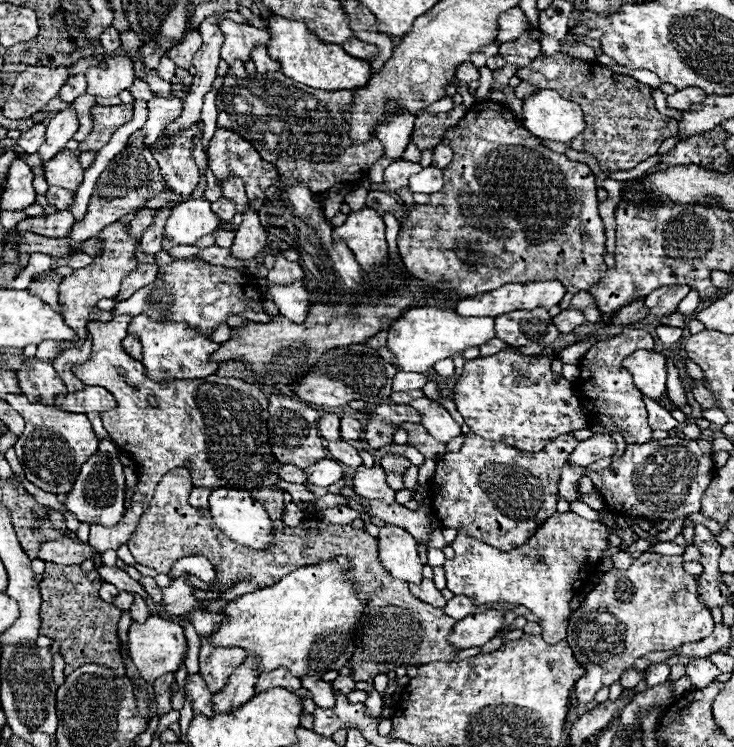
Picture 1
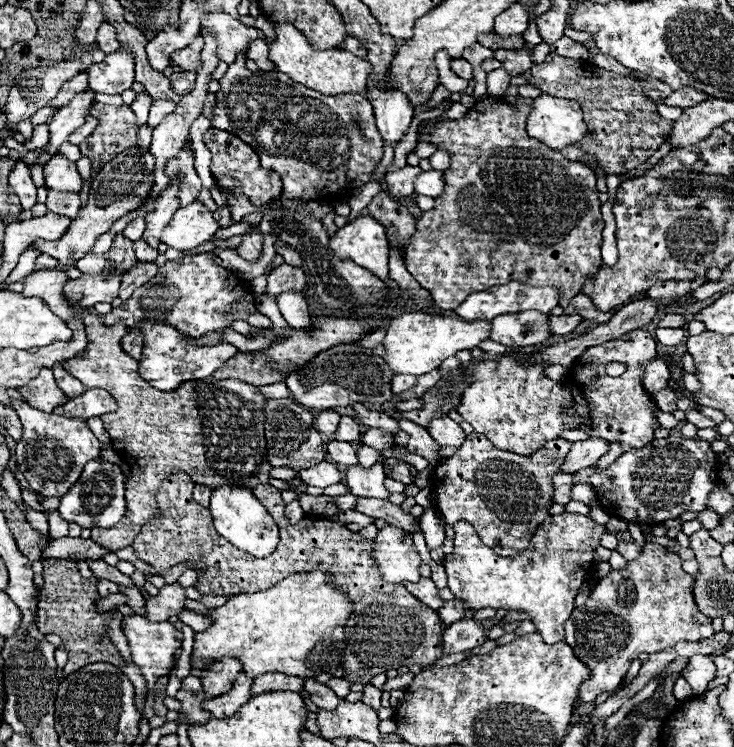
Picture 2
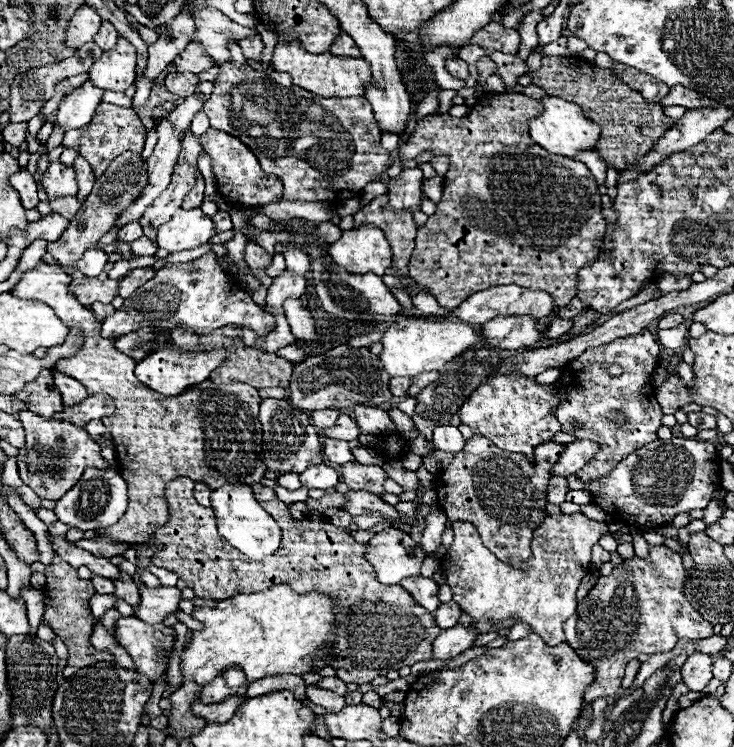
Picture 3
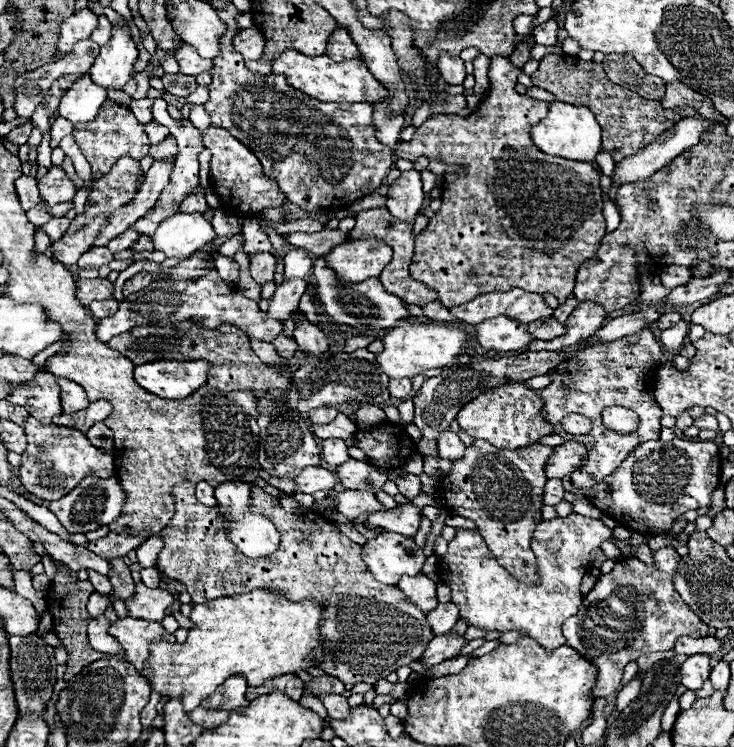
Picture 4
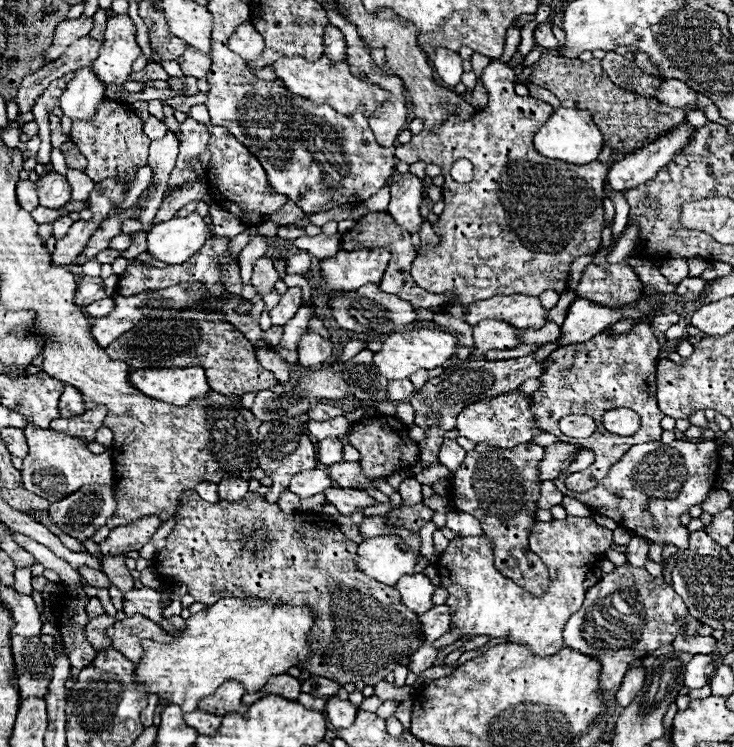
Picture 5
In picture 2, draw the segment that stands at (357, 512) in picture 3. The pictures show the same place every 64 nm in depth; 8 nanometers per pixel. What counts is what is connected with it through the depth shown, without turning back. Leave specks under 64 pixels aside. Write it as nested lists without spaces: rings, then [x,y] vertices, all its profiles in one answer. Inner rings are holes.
[[[358,496],[356,498],[356,508],[352,508],[356,512],[362,512],[366,516],[372,516],[372,518],[382,518],[386,520],[390,526],[398,526],[406,532],[412,532],[412,516],[406,516],[400,506],[388,502],[388,500],[374,500],[374,498],[362,498]]]

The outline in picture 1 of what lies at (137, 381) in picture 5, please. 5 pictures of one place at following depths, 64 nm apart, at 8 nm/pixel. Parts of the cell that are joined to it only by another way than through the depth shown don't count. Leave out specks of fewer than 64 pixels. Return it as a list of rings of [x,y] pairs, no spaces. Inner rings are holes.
[[[136,316],[128,326],[128,334],[138,334],[144,348],[146,376],[154,378],[154,382],[206,378],[218,370],[218,362],[212,362],[210,356],[222,344],[212,342],[208,336],[200,336],[182,322],[152,322],[148,316]]]

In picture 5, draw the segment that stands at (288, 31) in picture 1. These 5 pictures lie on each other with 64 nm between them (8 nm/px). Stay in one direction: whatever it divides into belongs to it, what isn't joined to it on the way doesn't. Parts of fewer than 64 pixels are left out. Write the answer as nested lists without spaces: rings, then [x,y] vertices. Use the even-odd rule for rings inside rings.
[[[300,56],[294,58],[280,58],[278,64],[274,64],[274,70],[278,74],[280,80],[284,80],[286,88],[300,98],[312,100],[314,104],[328,104],[332,106],[336,112],[344,114],[344,116],[352,116],[358,106],[366,106],[366,110],[370,112],[370,116],[376,112],[376,108],[380,108],[386,100],[390,100],[390,92],[378,88],[372,82],[360,80],[350,72],[350,64],[348,62],[332,62],[326,56],[322,56],[316,62],[308,62]]]

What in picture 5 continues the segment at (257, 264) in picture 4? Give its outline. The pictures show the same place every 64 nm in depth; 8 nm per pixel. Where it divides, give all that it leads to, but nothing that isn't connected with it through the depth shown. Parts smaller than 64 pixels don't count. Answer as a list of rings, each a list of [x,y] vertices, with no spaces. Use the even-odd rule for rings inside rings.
[[[262,256],[254,264],[254,274],[252,274],[252,286],[256,288],[258,296],[262,298],[264,294],[274,290],[274,284],[278,282],[278,272],[272,266],[272,260]]]

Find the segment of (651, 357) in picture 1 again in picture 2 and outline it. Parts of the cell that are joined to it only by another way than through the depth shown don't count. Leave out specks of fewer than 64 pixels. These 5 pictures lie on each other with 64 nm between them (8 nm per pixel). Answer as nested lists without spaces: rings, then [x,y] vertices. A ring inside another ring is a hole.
[[[652,360],[650,364],[646,364],[646,370],[644,370],[644,388],[654,396],[658,394],[662,388],[666,388],[668,384],[668,378],[670,378],[670,370],[668,366],[662,362],[662,360]]]

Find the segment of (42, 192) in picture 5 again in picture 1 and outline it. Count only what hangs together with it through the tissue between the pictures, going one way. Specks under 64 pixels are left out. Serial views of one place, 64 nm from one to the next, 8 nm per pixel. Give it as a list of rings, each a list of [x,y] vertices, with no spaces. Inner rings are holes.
[[[66,150],[58,152],[58,156],[54,156],[44,166],[44,176],[46,176],[46,182],[50,186],[66,188],[66,190],[72,190],[72,192],[78,190],[78,186],[82,182],[82,174],[84,174],[84,170],[80,168],[78,158],[70,156]]]

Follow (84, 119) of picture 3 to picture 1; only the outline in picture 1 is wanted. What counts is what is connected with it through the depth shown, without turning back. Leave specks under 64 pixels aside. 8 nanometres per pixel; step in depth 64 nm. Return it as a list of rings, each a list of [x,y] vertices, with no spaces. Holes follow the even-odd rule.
[[[74,108],[60,110],[54,114],[54,118],[50,118],[46,128],[46,142],[38,148],[38,154],[42,156],[44,164],[64,148],[64,144],[78,132],[78,128],[80,128],[80,122],[76,118]]]

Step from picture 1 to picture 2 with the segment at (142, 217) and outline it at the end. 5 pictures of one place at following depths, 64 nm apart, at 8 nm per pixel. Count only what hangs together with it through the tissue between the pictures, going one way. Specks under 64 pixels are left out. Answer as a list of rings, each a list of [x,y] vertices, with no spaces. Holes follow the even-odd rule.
[[[138,216],[138,218],[134,218],[134,220],[122,230],[122,236],[126,236],[128,240],[140,240],[140,238],[142,238],[142,232],[144,232],[144,226],[146,226],[144,218]]]

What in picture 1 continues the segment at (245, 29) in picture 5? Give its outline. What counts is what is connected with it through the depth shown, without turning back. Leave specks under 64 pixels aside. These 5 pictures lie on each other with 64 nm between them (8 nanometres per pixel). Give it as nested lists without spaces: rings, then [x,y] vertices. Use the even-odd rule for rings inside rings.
[[[258,44],[258,48],[252,50],[252,60],[254,60],[258,72],[276,72],[276,70],[280,70],[278,62],[270,60],[270,56],[266,52],[266,44]]]

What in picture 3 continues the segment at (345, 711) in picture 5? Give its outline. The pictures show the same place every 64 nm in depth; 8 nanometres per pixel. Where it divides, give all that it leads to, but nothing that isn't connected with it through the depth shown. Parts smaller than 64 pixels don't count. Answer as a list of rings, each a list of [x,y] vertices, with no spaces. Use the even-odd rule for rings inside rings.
[[[306,686],[306,696],[308,696],[314,704],[324,706],[330,714],[338,714],[338,712],[342,712],[342,708],[346,706],[344,696],[338,696],[338,694],[334,694],[334,692],[320,690],[320,688],[316,688],[316,686]]]

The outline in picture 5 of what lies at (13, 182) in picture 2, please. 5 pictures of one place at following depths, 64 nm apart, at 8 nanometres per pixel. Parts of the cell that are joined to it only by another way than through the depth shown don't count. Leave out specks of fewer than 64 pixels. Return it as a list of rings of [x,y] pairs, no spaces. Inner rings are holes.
[[[30,180],[18,182],[18,186],[16,186],[16,198],[18,198],[18,204],[26,212],[32,212],[38,206],[38,196],[36,196],[36,190],[34,190],[34,182],[30,182]]]

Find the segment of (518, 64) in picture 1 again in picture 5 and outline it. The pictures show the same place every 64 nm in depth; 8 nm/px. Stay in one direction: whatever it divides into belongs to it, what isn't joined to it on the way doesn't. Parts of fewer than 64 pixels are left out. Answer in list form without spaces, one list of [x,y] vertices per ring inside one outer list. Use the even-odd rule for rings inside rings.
[[[498,60],[488,64],[482,72],[482,82],[490,94],[488,106],[484,110],[476,112],[472,120],[466,122],[448,118],[438,130],[424,130],[418,136],[412,136],[408,144],[402,144],[394,150],[394,156],[400,162],[414,164],[418,160],[424,160],[426,164],[436,164],[442,170],[442,176],[446,180],[442,186],[446,208],[440,214],[438,224],[434,226],[440,236],[440,246],[432,248],[422,244],[422,252],[412,264],[412,276],[418,286],[428,292],[456,294],[456,302],[460,304],[486,300],[488,296],[498,294],[540,296],[544,290],[556,290],[558,294],[568,290],[566,282],[570,264],[580,256],[594,254],[600,244],[600,232],[604,228],[602,184],[606,180],[606,174],[610,172],[612,164],[628,156],[624,152],[612,152],[608,164],[594,162],[582,168],[538,156],[532,140],[542,124],[546,124],[546,120],[552,116],[554,108],[544,100],[518,96],[514,92],[514,78],[516,74],[512,68],[508,68],[508,64]],[[458,158],[466,158],[474,166],[474,180],[468,184],[454,182],[450,176],[450,166]]]

